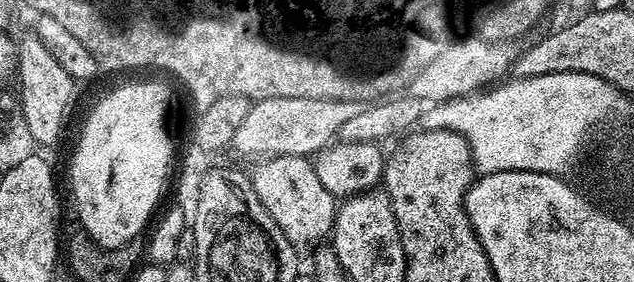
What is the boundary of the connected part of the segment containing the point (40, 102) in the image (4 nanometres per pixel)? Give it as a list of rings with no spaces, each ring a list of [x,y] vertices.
[[[30,32],[22,38],[22,43],[17,43],[17,69],[16,81],[22,85],[22,109],[20,115],[27,122],[28,132],[31,133],[33,141],[38,146],[50,146],[62,134],[62,125],[66,122],[66,113],[70,110],[70,105],[74,102],[74,89],[76,83],[64,68],[60,68],[60,60],[52,56],[52,52],[46,47],[44,40],[38,38],[37,33]]]

